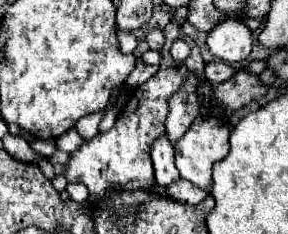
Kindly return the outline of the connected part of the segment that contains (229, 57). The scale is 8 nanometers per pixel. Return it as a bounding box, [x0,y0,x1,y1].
[208,19,252,63]

